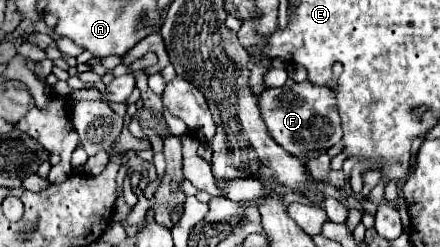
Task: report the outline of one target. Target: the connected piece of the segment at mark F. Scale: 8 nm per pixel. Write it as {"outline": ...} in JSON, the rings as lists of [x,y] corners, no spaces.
{"outline":[[[300,82],[282,88],[268,88],[260,96],[260,112],[274,140],[302,162],[324,154],[342,138],[342,122],[336,110],[336,98],[332,98],[332,92],[326,86]]]}

